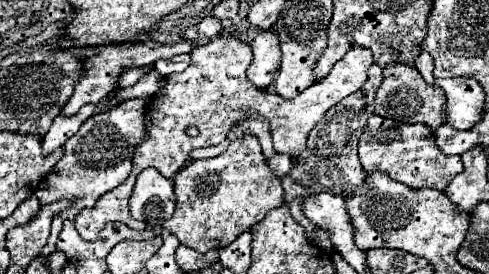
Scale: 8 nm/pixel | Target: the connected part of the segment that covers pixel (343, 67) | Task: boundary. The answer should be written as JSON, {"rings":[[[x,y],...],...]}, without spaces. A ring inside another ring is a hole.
{"rings":[[[216,36],[214,40],[196,46],[192,50],[190,66],[180,74],[170,74],[166,78],[166,84],[146,100],[146,112],[144,112],[144,126],[146,126],[146,138],[136,146],[134,158],[132,158],[132,172],[118,188],[112,192],[106,192],[98,198],[98,202],[92,208],[80,210],[80,214],[74,218],[76,230],[84,240],[96,240],[98,232],[106,226],[106,222],[118,220],[130,228],[144,230],[146,224],[132,218],[128,210],[128,200],[134,188],[136,176],[144,168],[154,167],[164,177],[172,178],[182,166],[186,166],[190,152],[206,146],[220,144],[228,132],[238,126],[242,120],[248,120],[250,116],[262,116],[270,124],[270,134],[274,140],[274,150],[278,154],[288,154],[292,158],[300,156],[306,150],[306,138],[310,130],[316,126],[316,122],[322,118],[322,114],[346,98],[348,94],[356,92],[366,82],[368,66],[372,64],[372,50],[368,48],[352,48],[342,60],[338,60],[330,74],[318,82],[314,82],[308,90],[298,94],[292,100],[286,100],[270,90],[258,90],[248,78],[246,68],[252,62],[252,48],[250,44],[234,38],[234,36]],[[190,126],[198,128],[198,136],[186,134]]]}

